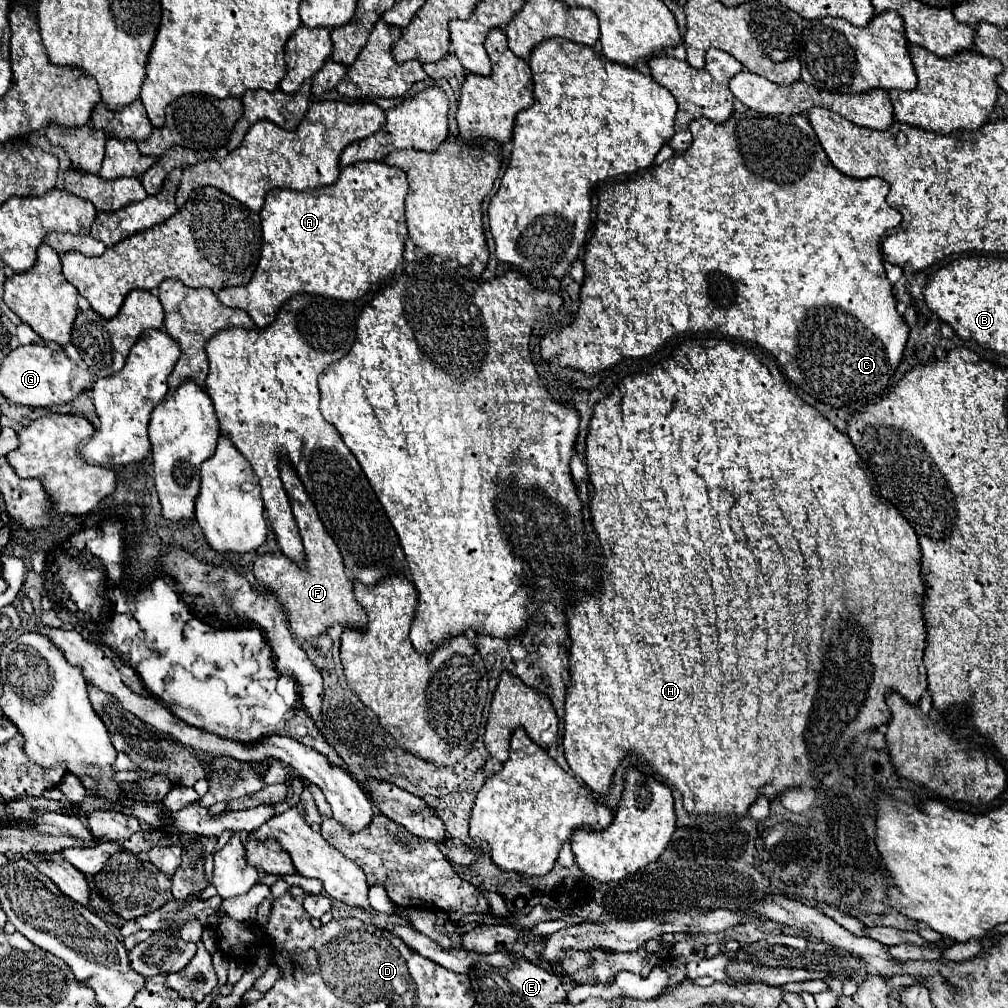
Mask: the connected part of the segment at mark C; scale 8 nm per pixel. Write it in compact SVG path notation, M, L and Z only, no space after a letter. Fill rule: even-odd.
M746 109L742 113L734 111L734 115L722 125L712 123L704 117L696 119L690 123L690 131L694 143L688 151L674 155L658 167L648 167L644 175L628 177L622 181L608 181L598 187L596 225L584 255L586 279L580 291L580 311L576 313L576 321L570 327L562 329L560 333L548 333L544 337L544 351L556 353L556 357L548 363L557 368L580 371L584 375L598 375L600 371L620 363L624 355L654 355L680 333L710 331L714 335L734 339L740 337L764 347L778 359L788 381L820 403L826 403L830 407L864 407L876 403L886 393L888 383L902 361L902 353L908 341L908 325L896 311L896 299L892 293L892 285L888 285L880 251L882 239L888 229L900 225L902 221L902 215L886 203L886 195L890 191L888 183L878 177L852 179L840 173L826 157L814 129L804 115L768 117Z

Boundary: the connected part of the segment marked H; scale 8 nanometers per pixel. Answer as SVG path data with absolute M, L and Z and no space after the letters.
M686 337L682 339L680 347L672 353L670 361L662 361L658 367L650 369L648 373L638 373L632 377L626 377L610 397L604 401L596 403L594 407L594 417L590 423L590 433L586 439L586 459L588 459L588 473L590 473L590 483L594 487L594 497L590 501L590 511L592 511L592 525L598 533L602 551L604 551L604 567L602 567L602 589L598 593L588 595L576 595L576 605L568 607L568 627L570 627L570 675L572 675L572 685L568 687L566 695L566 715L564 715L564 755L568 759L570 769L574 775L578 775L592 791L598 795L608 795L612 777L616 767L622 763L630 753L632 763L644 763L652 767L662 781L672 787L676 787L682 793L684 809L690 815L704 815L704 813L728 813L728 815L738 815L744 817L748 815L748 809L760 795L766 799L776 799L784 791L792 787L810 787L816 789L824 769L820 769L828 759L840 757L840 753L846 751L846 747L856 739L860 733L876 731L880 725L890 723L892 713L886 705L886 695L896 691L900 693L908 703L916 705L920 703L922 695L926 693L926 667L922 663L924 649L926 649L926 619L922 613L922 603L926 597L926 583L920 573L920 543L914 533L914 529L908 525L908 521L898 513L898 509L882 499L878 495L876 479L874 475L864 467L866 463L860 459L856 453L854 445L850 443L850 437L840 433L836 427L832 427L814 407L804 403L790 387L784 383L782 373L778 371L776 363L764 365L750 349L732 343L728 339L716 339L716 337Z

